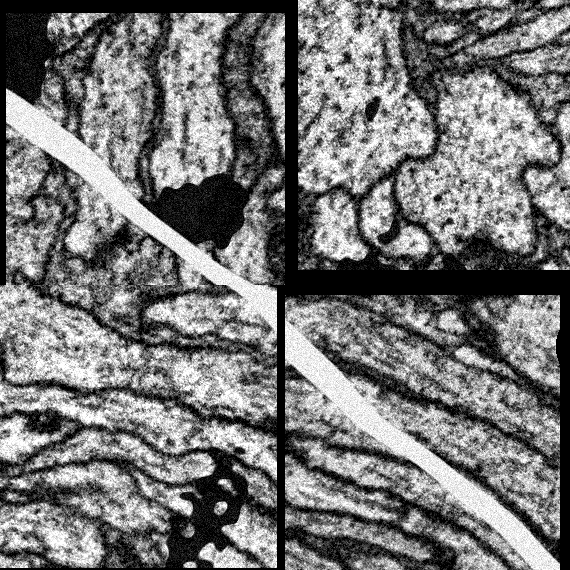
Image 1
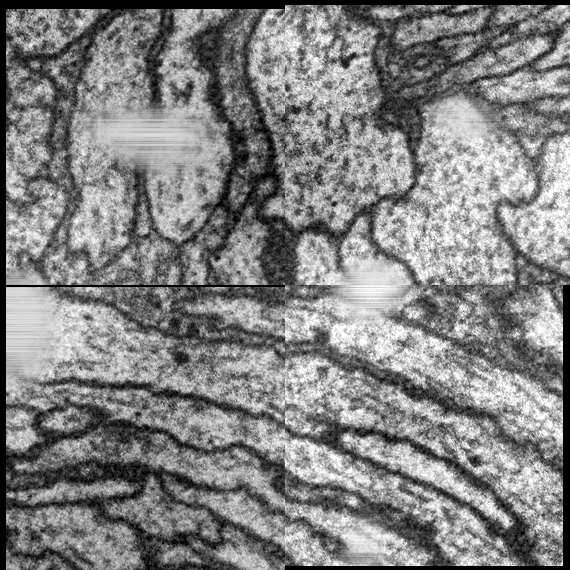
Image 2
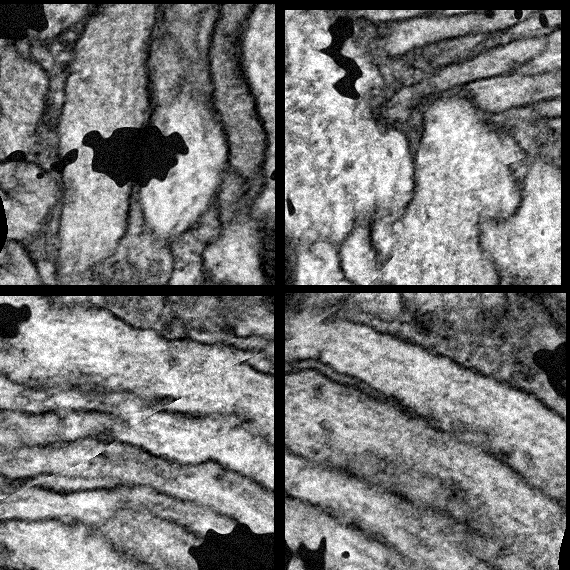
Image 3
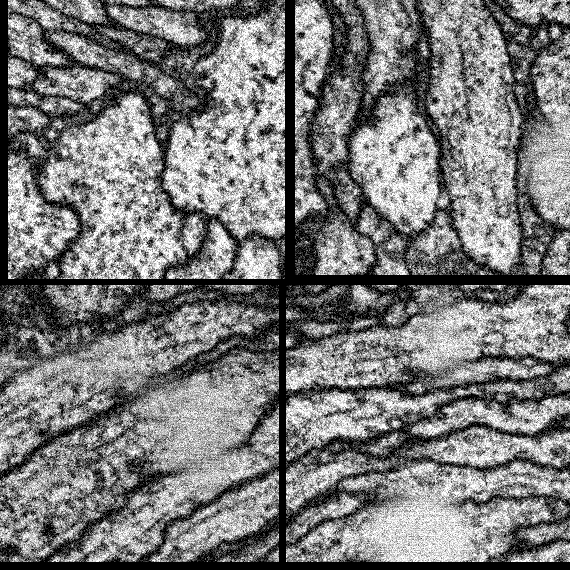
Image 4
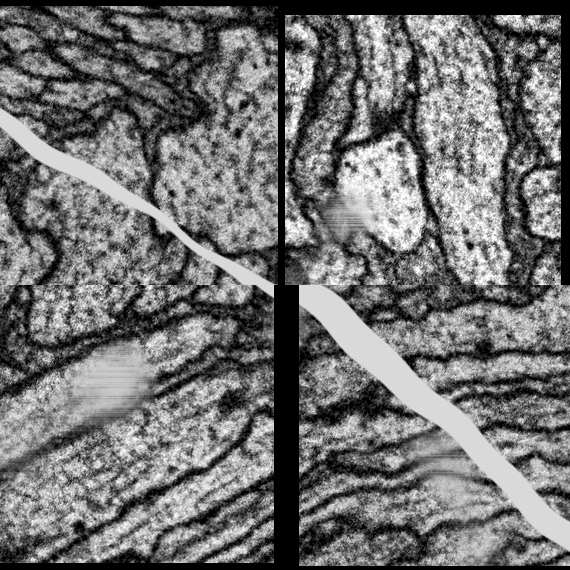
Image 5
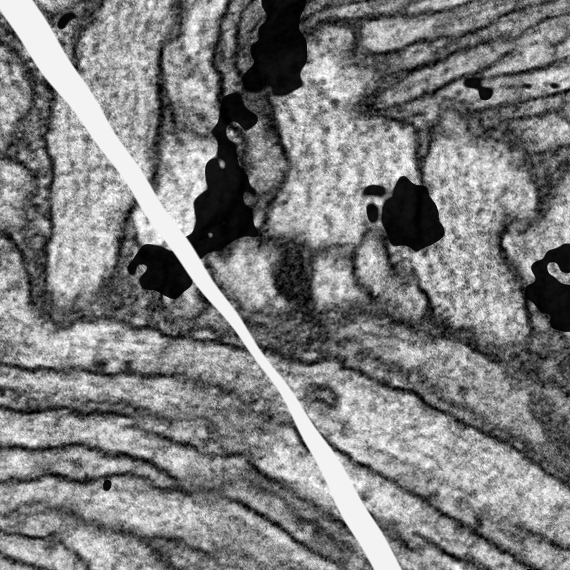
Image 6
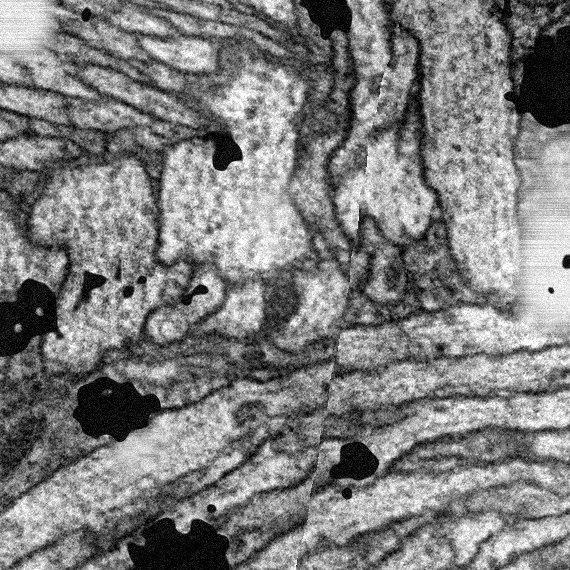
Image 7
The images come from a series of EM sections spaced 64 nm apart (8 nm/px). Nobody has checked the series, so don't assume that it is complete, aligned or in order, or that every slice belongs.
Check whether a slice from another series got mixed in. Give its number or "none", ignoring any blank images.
none

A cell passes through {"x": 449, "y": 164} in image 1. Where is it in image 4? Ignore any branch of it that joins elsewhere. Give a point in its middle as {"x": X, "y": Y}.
{"x": 110, "y": 169}

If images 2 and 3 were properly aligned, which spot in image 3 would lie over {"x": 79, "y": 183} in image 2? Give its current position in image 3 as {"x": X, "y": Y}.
{"x": 72, "y": 174}

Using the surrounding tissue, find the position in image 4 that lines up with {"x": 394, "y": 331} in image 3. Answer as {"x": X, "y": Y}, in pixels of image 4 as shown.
{"x": 155, "y": 309}

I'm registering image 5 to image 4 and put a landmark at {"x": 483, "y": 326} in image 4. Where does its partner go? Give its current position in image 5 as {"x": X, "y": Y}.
{"x": 501, "y": 322}

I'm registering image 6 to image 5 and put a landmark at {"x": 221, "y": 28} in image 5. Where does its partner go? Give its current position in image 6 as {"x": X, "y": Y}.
{"x": 353, "y": 25}

